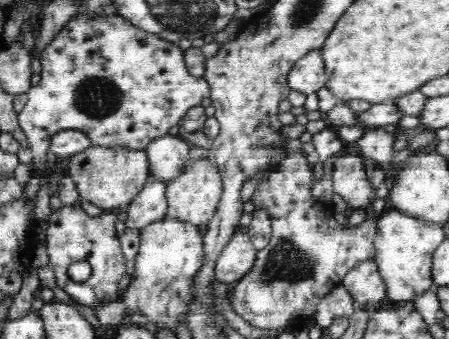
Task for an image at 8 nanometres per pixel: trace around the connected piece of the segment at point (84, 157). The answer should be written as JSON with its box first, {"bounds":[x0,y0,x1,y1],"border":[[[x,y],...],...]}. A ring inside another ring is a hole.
{"bounds":[65,145,151,212],"border":[[[92,145],[86,151],[70,156],[65,165],[69,177],[76,182],[80,200],[86,200],[105,212],[127,207],[151,176],[147,152],[123,146],[108,148]]]}

